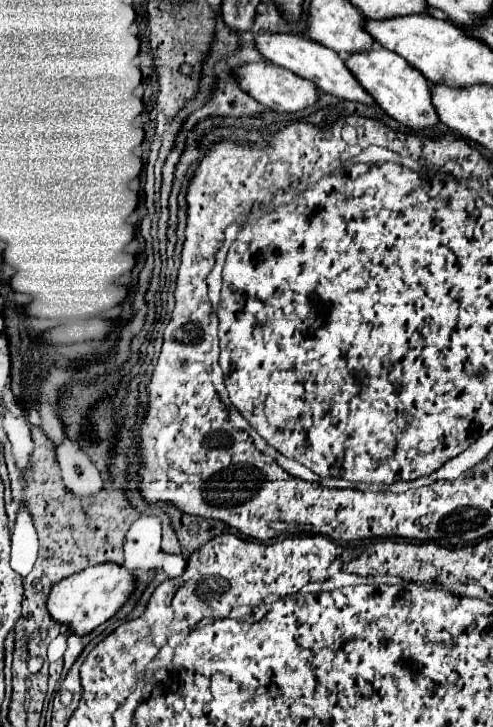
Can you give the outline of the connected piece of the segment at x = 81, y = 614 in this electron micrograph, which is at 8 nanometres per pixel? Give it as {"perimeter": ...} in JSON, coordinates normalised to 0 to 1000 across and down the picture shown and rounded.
{"perimeter":[[[217,772],[176,780],[112,802],[95,827],[95,838],[112,854],[140,857],[148,871],[176,873],[181,868],[213,857],[221,849],[229,849],[249,835],[249,829],[270,818],[270,813],[274,813],[274,791],[262,783],[254,783],[254,777]]]}

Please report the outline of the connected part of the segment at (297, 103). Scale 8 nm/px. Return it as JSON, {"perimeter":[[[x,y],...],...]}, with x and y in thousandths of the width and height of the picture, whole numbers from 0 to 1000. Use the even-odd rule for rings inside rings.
{"perimeter":[[[538,87],[493,89],[489,95],[481,95],[481,109],[485,109],[493,125],[501,125],[509,133],[517,133],[525,142],[542,144],[558,155],[615,153],[615,150],[623,150],[647,139],[647,122],[639,120],[635,111],[606,109],[606,103],[598,103],[574,92],[550,89],[550,87],[546,89],[538,89]]]}

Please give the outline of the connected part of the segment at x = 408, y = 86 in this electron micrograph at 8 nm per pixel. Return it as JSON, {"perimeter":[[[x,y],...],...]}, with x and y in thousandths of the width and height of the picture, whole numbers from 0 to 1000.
{"perimeter":[[[765,59],[753,70],[708,76],[700,87],[712,95],[712,100],[728,109],[728,114],[744,122],[744,128],[753,128],[757,136],[765,136],[769,147],[822,175],[854,180],[890,169],[886,150],[874,142],[874,114],[862,109],[854,98],[842,98],[842,92],[834,92],[817,78],[801,76],[797,70],[785,70]]]}

